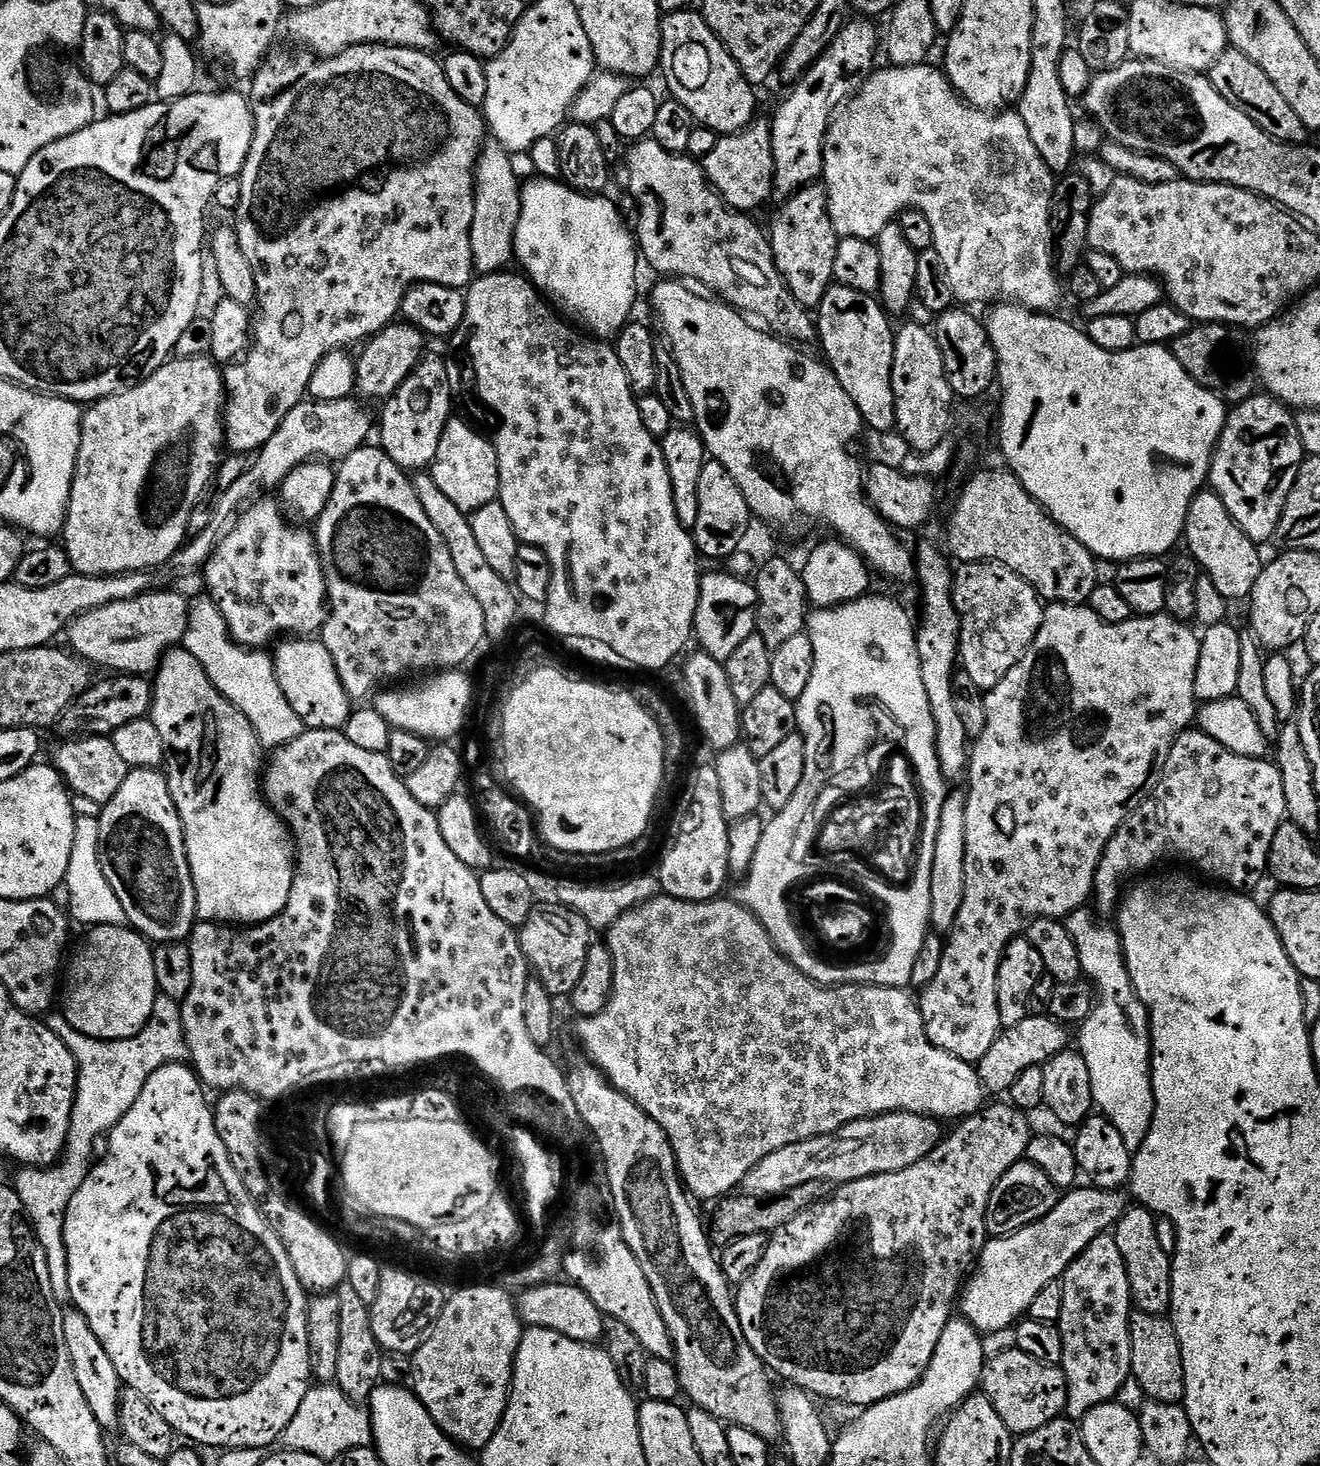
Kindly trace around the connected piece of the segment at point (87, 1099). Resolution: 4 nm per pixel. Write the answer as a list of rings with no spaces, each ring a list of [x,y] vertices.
[[[163,994],[156,997],[156,1011],[152,1013],[152,1019],[148,1025],[130,1040],[99,1040],[82,1034],[82,1030],[74,1030],[70,1026],[67,1016],[52,1014],[47,1017],[48,1028],[74,1054],[76,1067],[80,1069],[80,1077],[76,1083],[76,1105],[72,1111],[72,1126],[68,1131],[68,1142],[64,1148],[64,1155],[58,1166],[24,1166],[19,1169],[14,1187],[18,1198],[24,1207],[24,1215],[33,1232],[36,1233],[36,1241],[46,1250],[46,1266],[50,1266],[50,1286],[54,1290],[54,1298],[64,1306],[72,1299],[70,1294],[70,1270],[68,1269],[68,1254],[66,1252],[66,1238],[64,1237],[64,1219],[68,1214],[70,1200],[74,1194],[78,1194],[78,1188],[82,1182],[86,1182],[88,1173],[94,1167],[96,1156],[96,1139],[107,1137],[116,1127],[119,1120],[131,1110],[138,1098],[144,1093],[146,1082],[152,1074],[159,1071],[162,1066],[176,1062],[184,1062],[189,1059],[188,1043],[184,1037],[184,1019],[180,1013],[181,1005],[177,1001]]]

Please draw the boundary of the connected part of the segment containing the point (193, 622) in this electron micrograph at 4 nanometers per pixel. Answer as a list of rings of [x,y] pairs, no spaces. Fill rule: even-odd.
[[[204,594],[201,600],[191,601],[188,632],[182,644],[190,654],[194,654],[194,658],[198,658],[198,662],[202,662],[216,689],[252,723],[256,737],[265,749],[283,748],[305,731],[303,722],[298,718],[294,706],[290,706],[278,682],[273,657],[267,651],[243,648],[236,643],[228,632],[222,610],[211,595]]]

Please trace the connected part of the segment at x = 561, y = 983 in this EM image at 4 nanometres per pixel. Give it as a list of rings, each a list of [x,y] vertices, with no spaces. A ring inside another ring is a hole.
[[[549,902],[541,903],[536,911],[530,914],[530,918],[518,932],[520,949],[524,951],[524,957],[528,959],[531,971],[546,986],[546,990],[554,998],[571,997],[574,986],[582,979],[582,969],[586,966],[586,954],[594,942],[594,929],[580,917],[574,910],[564,908],[561,904]]]

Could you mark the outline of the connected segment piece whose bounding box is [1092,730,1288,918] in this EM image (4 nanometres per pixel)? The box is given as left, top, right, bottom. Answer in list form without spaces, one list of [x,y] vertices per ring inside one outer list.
[[[1199,730],[1183,732],[1174,742],[1170,758],[1166,758],[1166,766],[1156,788],[1126,818],[1126,822],[1118,826],[1114,838],[1110,838],[1102,854],[1092,887],[1095,911],[1104,918],[1108,918],[1111,912],[1113,915],[1129,883],[1128,875],[1131,872],[1144,872],[1167,860],[1193,864],[1198,871],[1205,872],[1212,879],[1209,881],[1219,882],[1232,890],[1252,890],[1248,888],[1258,887],[1260,879],[1268,876],[1270,845],[1274,843],[1274,833],[1278,826],[1282,826],[1287,814],[1282,774],[1271,759],[1259,760],[1234,754],[1234,750],[1226,750],[1222,742],[1214,742],[1214,738]]]

